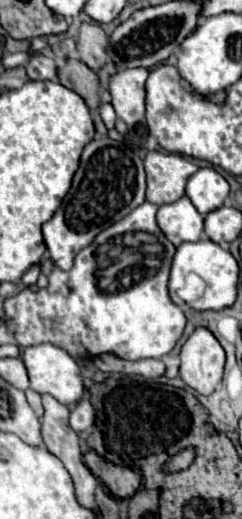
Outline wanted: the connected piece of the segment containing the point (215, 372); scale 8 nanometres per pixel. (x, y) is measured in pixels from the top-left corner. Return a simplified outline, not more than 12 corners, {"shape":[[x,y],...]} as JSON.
{"shape":[[198,327],[180,351],[180,377],[198,393],[222,381],[226,353]]}

